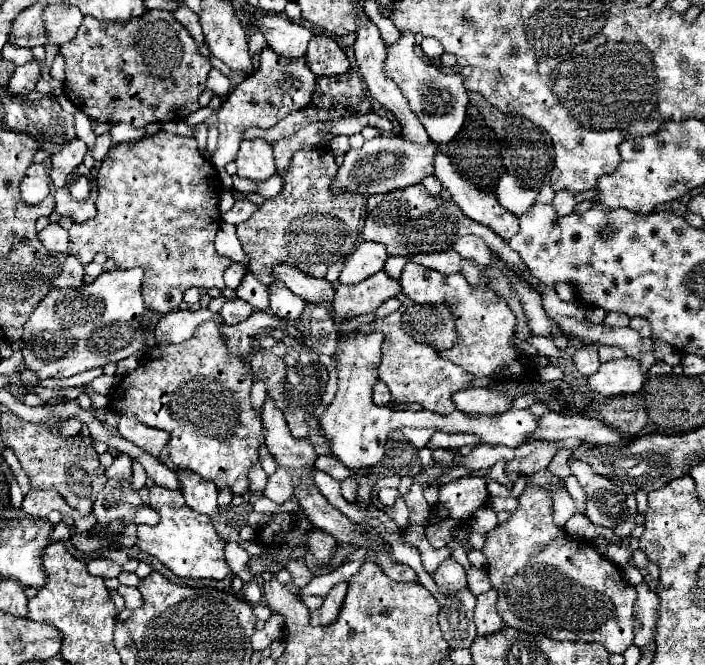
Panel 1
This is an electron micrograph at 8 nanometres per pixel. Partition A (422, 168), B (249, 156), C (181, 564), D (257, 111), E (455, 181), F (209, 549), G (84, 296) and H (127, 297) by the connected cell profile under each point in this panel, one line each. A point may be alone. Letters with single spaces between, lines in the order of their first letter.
A
B
C F
D
E
G H

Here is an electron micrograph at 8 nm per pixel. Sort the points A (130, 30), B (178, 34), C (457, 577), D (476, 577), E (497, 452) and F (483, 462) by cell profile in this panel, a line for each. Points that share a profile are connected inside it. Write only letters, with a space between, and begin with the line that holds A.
A B
C
D
E F

